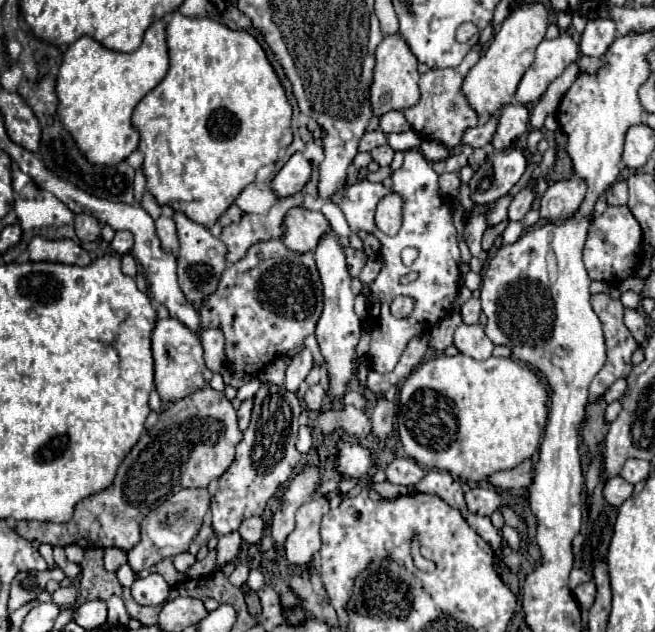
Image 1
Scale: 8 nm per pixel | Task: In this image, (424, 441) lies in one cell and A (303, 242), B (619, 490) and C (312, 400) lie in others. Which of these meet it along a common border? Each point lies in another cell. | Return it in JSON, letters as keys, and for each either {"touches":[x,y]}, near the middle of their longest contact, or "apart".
{"A":"apart","B":"apart","C":"apart"}

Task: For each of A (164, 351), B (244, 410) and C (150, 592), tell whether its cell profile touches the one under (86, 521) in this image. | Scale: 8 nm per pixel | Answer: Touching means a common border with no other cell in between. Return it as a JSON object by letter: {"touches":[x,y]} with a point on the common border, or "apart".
{"A":{"touches":[188,394]},"B":{"touches":[237,420]},"C":"apart"}

